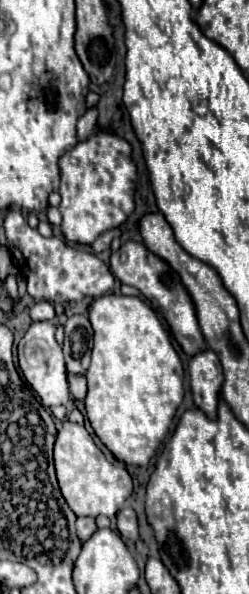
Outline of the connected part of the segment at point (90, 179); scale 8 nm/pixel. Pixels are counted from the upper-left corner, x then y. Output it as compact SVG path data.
M100 128L86 142L78 142L66 156L60 160L60 212L62 212L62 234L66 240L76 244L92 244L102 232L120 226L128 214L134 210L134 184L136 184L136 166L130 158L130 144L114 134L104 134Z

